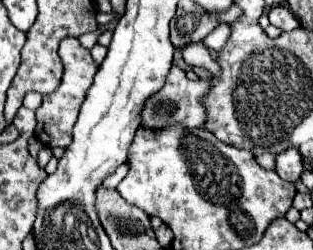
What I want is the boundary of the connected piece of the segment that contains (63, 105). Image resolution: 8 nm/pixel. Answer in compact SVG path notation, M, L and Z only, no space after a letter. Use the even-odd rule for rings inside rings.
M65 38L59 46L59 56L63 62L63 78L61 84L47 96L43 96L43 104L37 108L37 128L35 128L35 138L49 146L49 148L67 148L71 144L71 130L77 122L79 106L85 100L85 94L89 86L93 84L93 76L97 72L97 64L91 58L91 52L81 46L77 38Z

